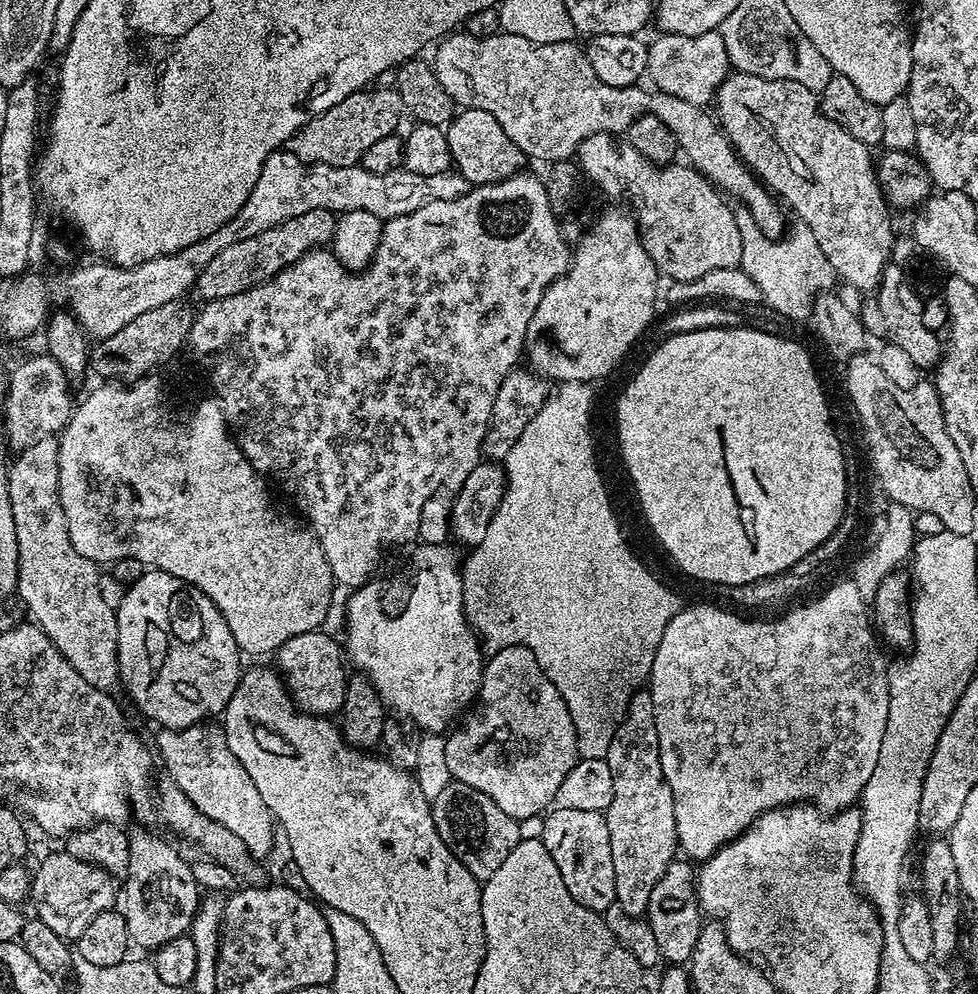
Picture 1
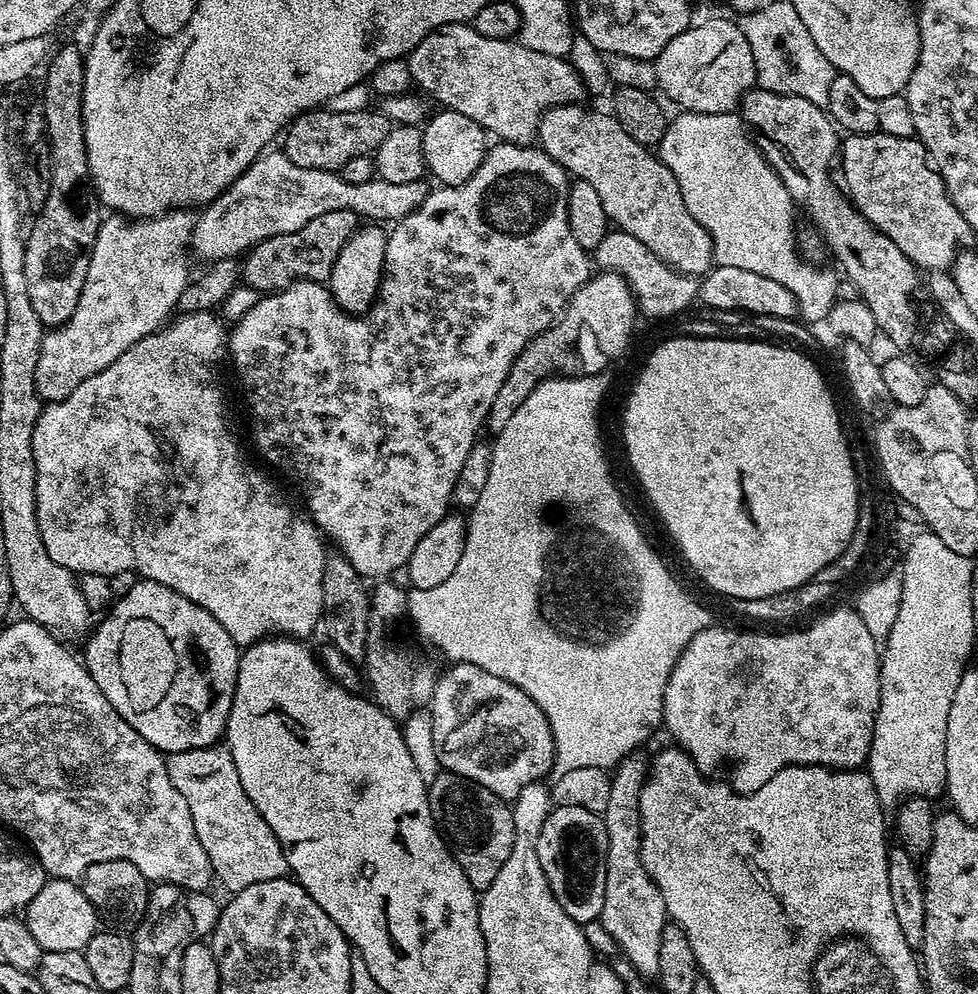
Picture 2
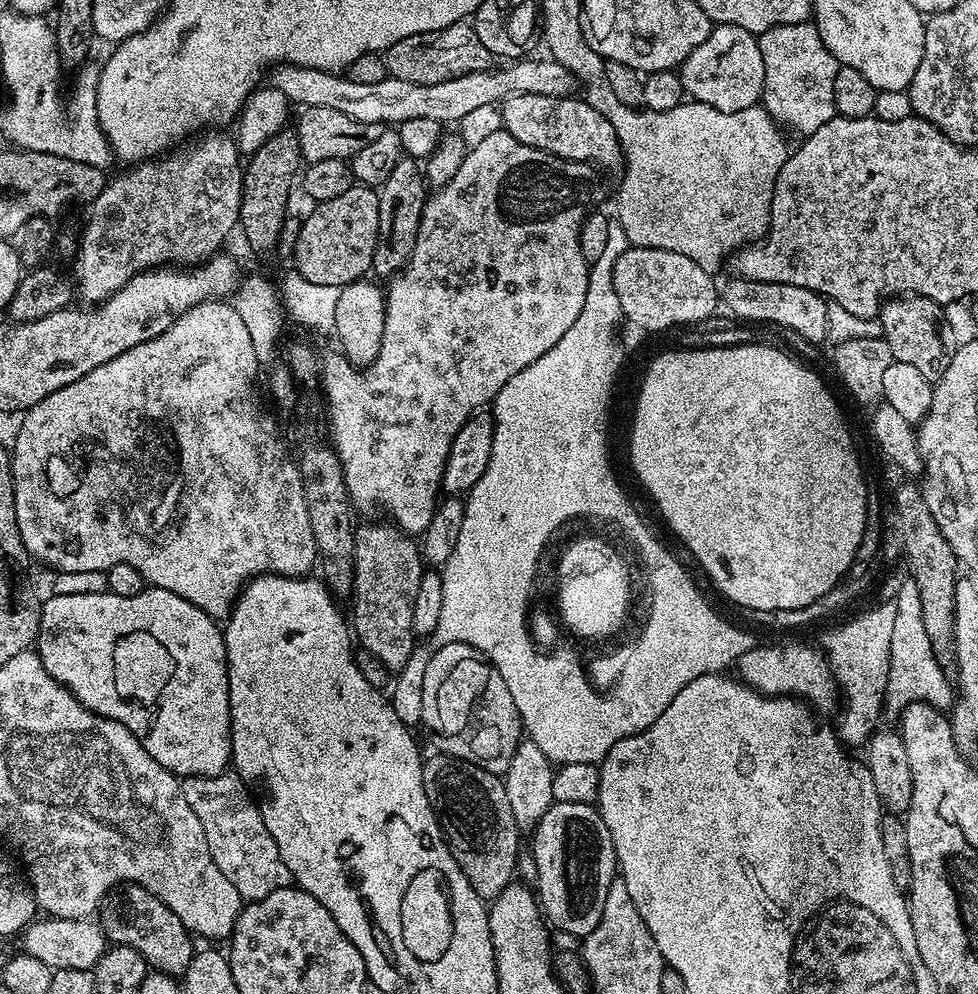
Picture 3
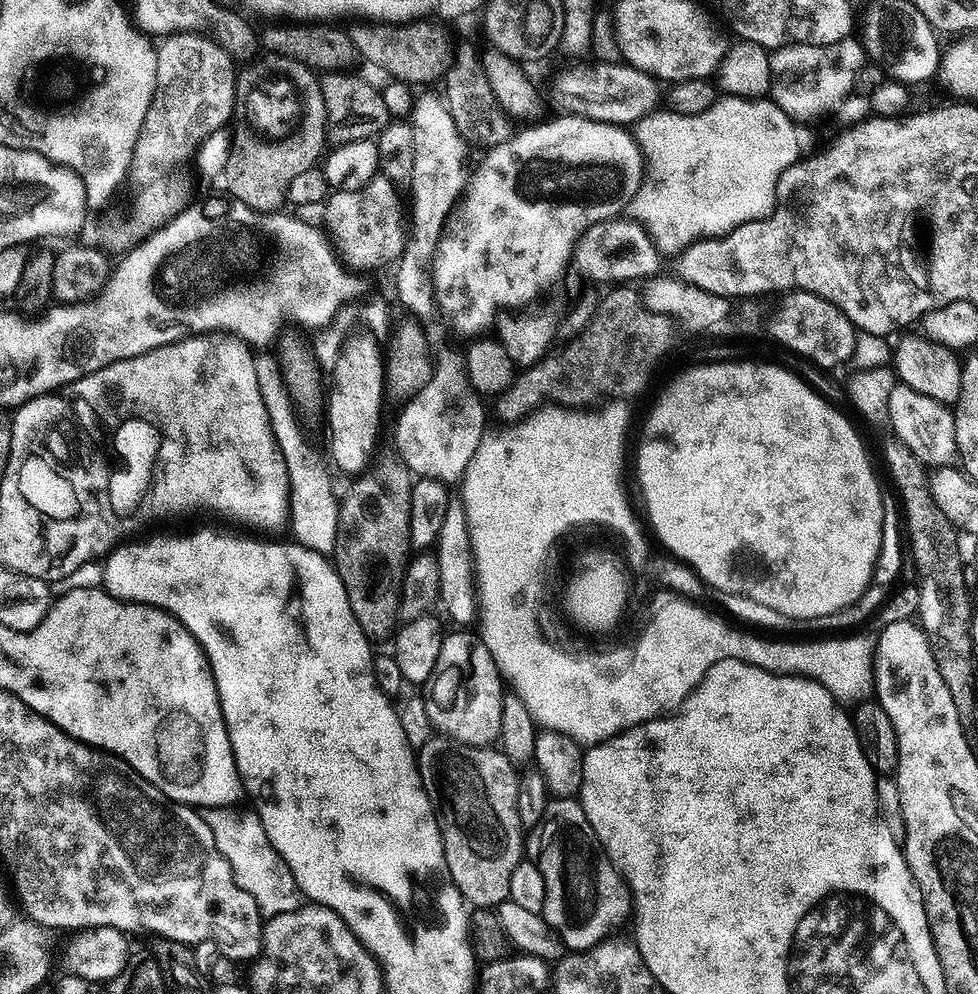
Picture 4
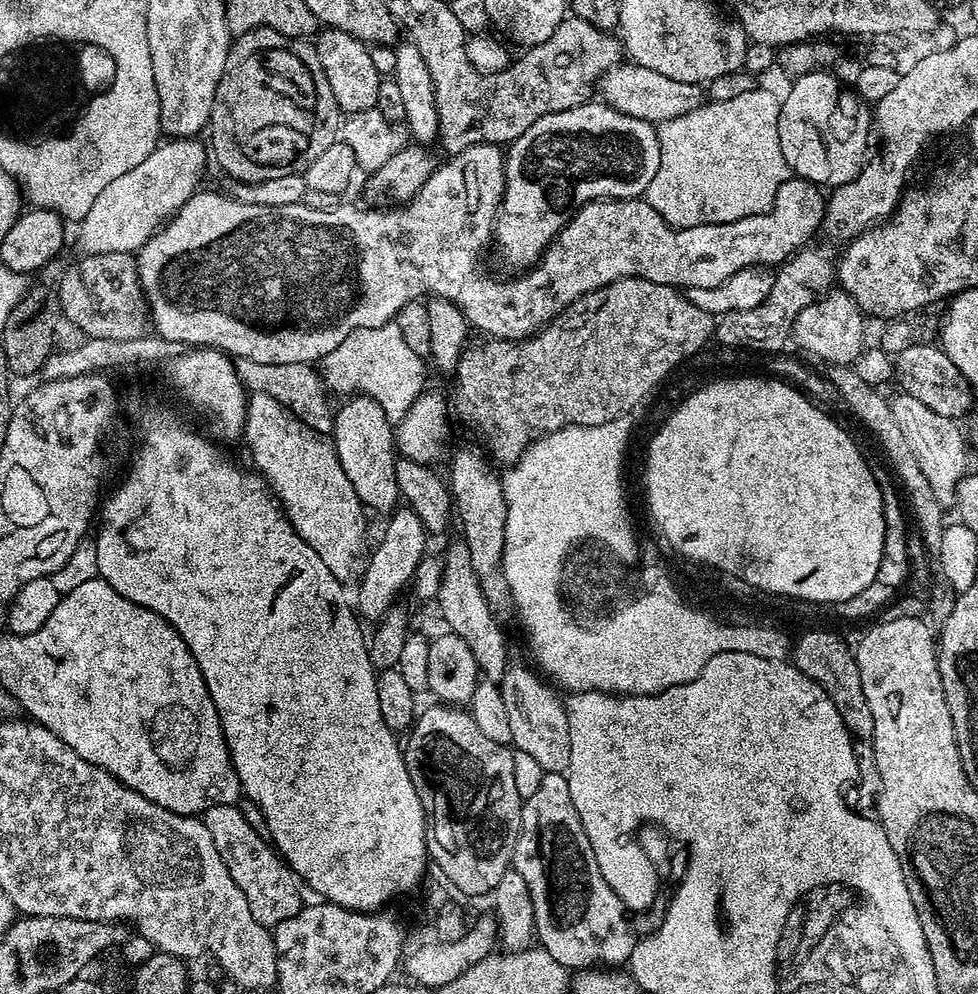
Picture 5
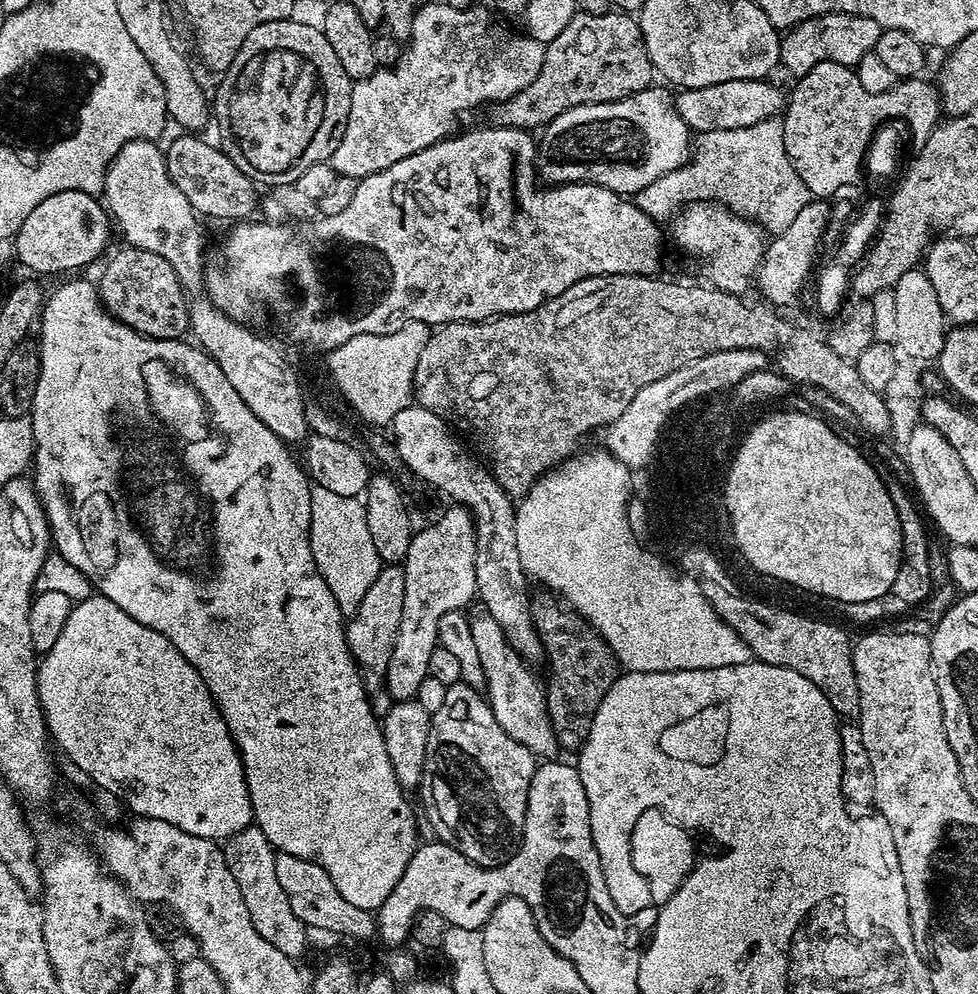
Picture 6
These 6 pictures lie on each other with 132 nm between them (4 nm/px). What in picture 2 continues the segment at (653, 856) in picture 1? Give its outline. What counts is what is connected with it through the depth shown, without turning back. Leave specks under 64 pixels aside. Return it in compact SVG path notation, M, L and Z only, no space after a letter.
M640 754L625 756L611 773L610 803L603 812L604 825L608 835L608 853L606 854L606 902L602 906L600 924L609 932L616 943L619 955L632 963L645 978L659 973L658 950L662 946L662 930L666 923L664 899L650 874L642 866L640 857L640 791L648 776L650 764Z

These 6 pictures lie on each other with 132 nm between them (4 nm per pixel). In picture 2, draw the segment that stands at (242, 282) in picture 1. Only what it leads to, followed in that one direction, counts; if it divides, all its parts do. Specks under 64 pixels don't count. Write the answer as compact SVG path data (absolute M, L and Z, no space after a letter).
M334 210L330 214L322 214L314 218L314 222L306 222L302 230L294 230L290 234L278 234L274 238L266 238L249 248L242 260L242 280L257 294L278 292L299 280L327 281L330 270L334 270L334 262L338 258L338 250L346 246L348 239L356 232L358 217L350 210Z

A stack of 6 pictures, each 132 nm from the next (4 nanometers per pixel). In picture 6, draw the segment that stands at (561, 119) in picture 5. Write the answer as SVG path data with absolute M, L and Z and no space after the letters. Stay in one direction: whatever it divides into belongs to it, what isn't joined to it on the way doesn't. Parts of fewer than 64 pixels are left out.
M656 87L614 102L574 106L545 124L536 153L539 179L552 186L603 184L614 192L635 194L687 164L690 130L676 113L673 93Z

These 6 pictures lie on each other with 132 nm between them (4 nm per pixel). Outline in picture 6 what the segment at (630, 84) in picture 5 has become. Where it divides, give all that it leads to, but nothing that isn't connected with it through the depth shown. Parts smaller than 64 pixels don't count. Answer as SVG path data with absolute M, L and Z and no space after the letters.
M735 80L734 82L718 82L718 86L702 86L677 91L674 96L676 113L686 122L693 133L699 134L710 130L738 130L742 126L754 126L754 122L762 122L779 117L785 110L786 96L774 85L762 80Z

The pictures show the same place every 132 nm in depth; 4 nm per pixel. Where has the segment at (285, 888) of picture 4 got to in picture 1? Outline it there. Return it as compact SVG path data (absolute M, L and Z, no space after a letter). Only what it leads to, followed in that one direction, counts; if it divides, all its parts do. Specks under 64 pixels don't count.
M201 722L189 728L157 731L156 744L168 771L165 772L167 779L173 780L178 790L182 790L206 818L214 818L214 822L242 838L252 856L268 856L272 852L272 839L278 836L270 810L266 802L262 802L258 790L254 790L254 782L250 782L250 774L246 774L242 762L234 758L234 750L230 750L226 742L223 727L216 725L215 728L212 724L215 723Z

